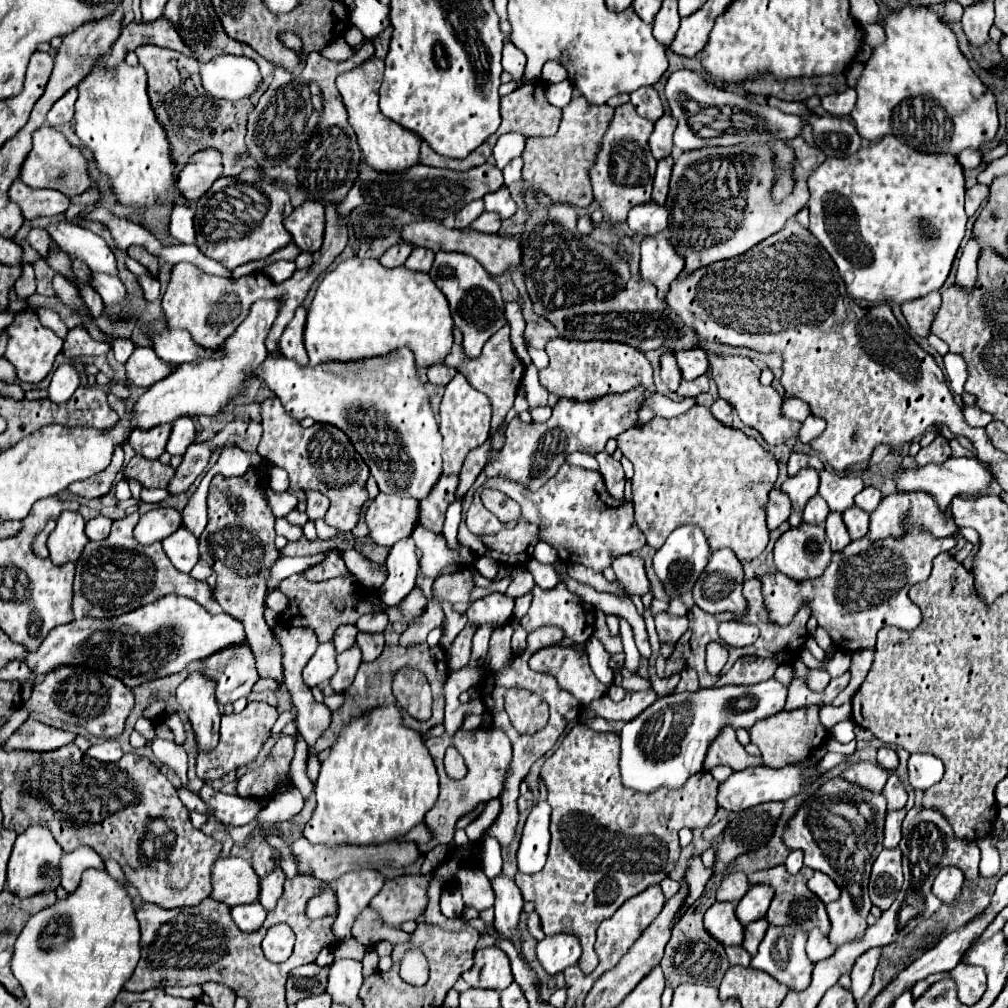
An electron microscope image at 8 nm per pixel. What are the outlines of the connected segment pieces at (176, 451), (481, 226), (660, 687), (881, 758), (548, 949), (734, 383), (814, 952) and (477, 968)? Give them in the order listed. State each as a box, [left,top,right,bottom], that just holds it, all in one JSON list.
[[166,417,196,455],[470,211,500,233],[652,673,680,695],[878,747,898,769],[536,933,582,975],[708,355,802,445],[806,929,836,963],[462,947,514,991]]

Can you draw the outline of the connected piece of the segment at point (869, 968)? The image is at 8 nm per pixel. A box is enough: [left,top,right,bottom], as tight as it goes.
[850,947,884,999]

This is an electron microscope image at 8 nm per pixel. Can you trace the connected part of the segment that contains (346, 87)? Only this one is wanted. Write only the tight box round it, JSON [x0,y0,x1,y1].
[336,57,420,173]

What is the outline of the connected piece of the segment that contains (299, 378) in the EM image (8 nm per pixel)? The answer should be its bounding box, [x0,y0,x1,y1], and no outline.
[256,347,442,501]

